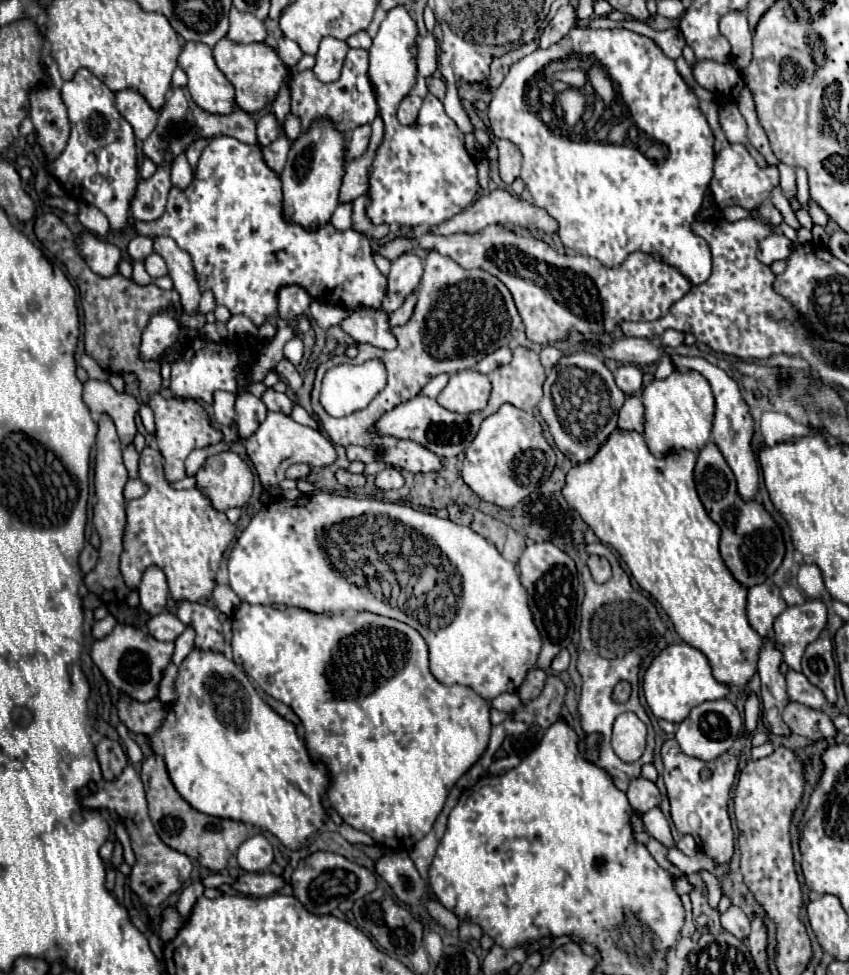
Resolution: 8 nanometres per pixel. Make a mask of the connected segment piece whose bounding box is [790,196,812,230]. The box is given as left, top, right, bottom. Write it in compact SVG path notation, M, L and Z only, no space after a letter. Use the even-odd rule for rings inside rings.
M796 196L792 198L790 206L792 206L792 210L794 210L794 214L796 214L798 222L800 222L800 226L804 226L804 228L808 228L808 230L810 230L810 228L812 228L812 218L810 218L808 210L806 210L806 208L802 208L802 204L798 202L798 198L796 198Z

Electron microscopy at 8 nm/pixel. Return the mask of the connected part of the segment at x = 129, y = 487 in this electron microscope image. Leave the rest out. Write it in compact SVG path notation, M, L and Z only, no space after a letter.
M136 478L136 480L128 480L128 484L126 484L126 488L124 488L124 498L126 498L126 500L140 498L140 496L144 494L144 490L146 490L146 486L144 486L144 482L140 482L138 478Z

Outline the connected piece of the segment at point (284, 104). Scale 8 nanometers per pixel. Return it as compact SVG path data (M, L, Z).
M284 82L282 88L280 88L280 92L278 92L278 96L272 102L272 114L276 114L276 118L280 122L284 122L284 118L286 118L288 112L290 112L290 88Z

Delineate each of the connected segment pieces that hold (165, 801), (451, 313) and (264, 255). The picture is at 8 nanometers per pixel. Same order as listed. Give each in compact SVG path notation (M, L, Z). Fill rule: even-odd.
M152 754L142 764L140 778L142 778L144 790L146 790L148 814L150 814L150 820L154 824L160 840L166 846L186 854L188 858L196 860L200 866L204 866L212 872L224 870L228 858L234 856L238 846L248 838L246 824L236 822L236 820L226 820L226 818L214 818L214 816L202 814L202 812L194 810L192 806L188 806L188 802L184 802L184 798L180 798L180 794L172 786L166 766L164 766L164 760L156 754Z
M430 250L424 264L424 276L418 286L418 302L414 314L404 326L392 328L398 346L394 350L382 350L372 344L360 344L360 352L354 360L342 354L342 356L332 356L328 362L320 364L316 370L316 380L312 390L312 410L320 416L322 430L326 430L326 434L334 444L340 444L344 448L350 444L358 444L366 448L382 444L386 448L386 454L382 456L386 464L392 464L408 472L440 470L442 462L436 454L424 450L424 446L416 442L398 440L398 438L380 438L372 432L372 422L376 422L376 418L380 418L384 410L392 410L392 406L398 406L400 402L408 402L410 398L414 398L432 376L456 374L474 368L484 356L492 354L500 346L506 346L512 340L520 322L522 320L514 306L512 294L498 278L494 278L484 270L464 270L452 258L442 256L436 250ZM372 358L380 358L386 364L388 370L386 388L366 406L366 410L352 412L344 418L332 418L330 414L326 414L326 410L318 402L320 380L324 372L340 362L360 364Z
M218 136L218 138L212 138L212 142L204 148L198 164L196 164L196 170L194 170L194 178L190 182L188 188L180 190L176 186L172 186L170 194L168 194L168 204L166 204L166 210L164 214L154 220L154 222L140 222L136 220L134 222L134 230L138 234L144 234L144 236L150 236L150 238L156 238L156 236L170 236L184 252L190 254L192 258L192 264L194 264L194 276L196 276L196 282L198 282L198 288L200 292L212 292L214 298L216 298L216 304L224 304L230 314L242 314L246 318L250 318L254 322L254 326L262 326L270 314L276 312L276 294L282 286L288 286L288 284L298 284L302 286L304 290L308 290L308 294L312 294L316 300L320 302L334 302L334 300L340 300L340 302L348 302L348 306L342 306L342 308L348 308L352 310L352 306L368 306L368 308L380 308L382 300L384 300L384 290L386 290L386 278L378 272L374 260L372 260L372 248L370 248L370 238L354 228L348 228L344 232L336 230L330 222L324 224L320 230L306 230L304 226L300 224L292 224L292 222L286 222L284 216L282 216L282 208L280 208L280 202L282 202L282 182L280 178L276 176L274 170L270 170L260 154L260 148L258 146L248 146L248 144L242 144L238 142L236 138L232 136Z

